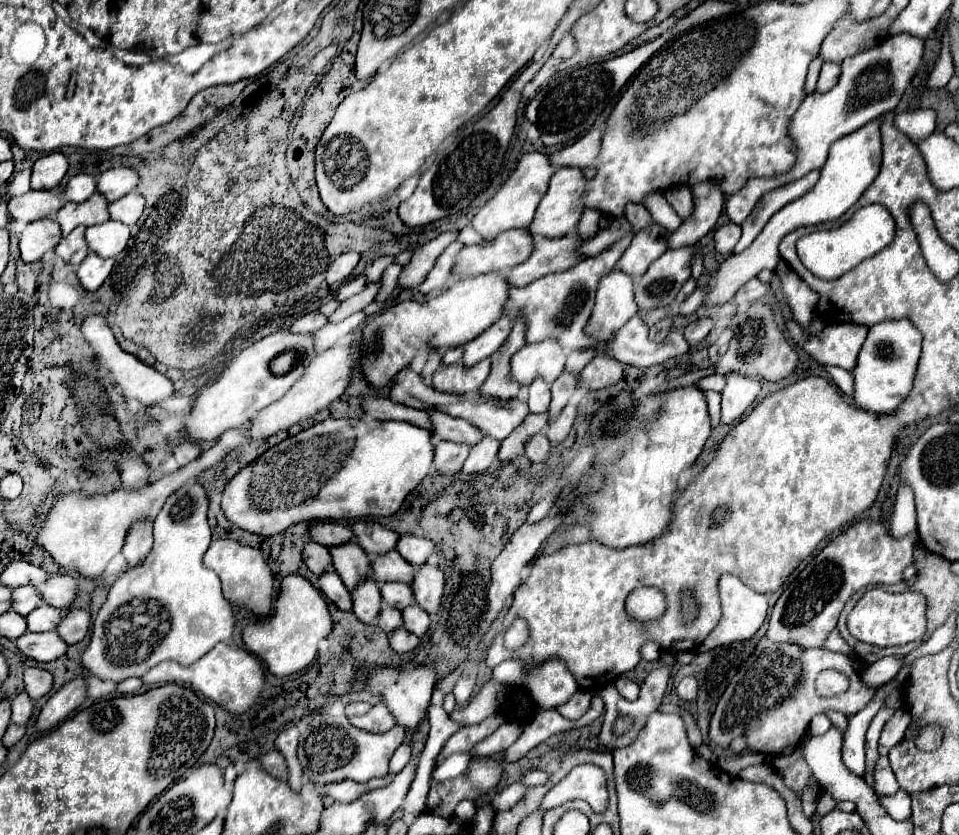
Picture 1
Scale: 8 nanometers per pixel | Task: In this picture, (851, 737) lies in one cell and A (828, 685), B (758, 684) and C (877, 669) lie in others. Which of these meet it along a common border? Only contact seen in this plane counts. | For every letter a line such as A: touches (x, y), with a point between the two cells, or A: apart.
A: apart
B: touches (866, 705)
C: touches (886, 682)

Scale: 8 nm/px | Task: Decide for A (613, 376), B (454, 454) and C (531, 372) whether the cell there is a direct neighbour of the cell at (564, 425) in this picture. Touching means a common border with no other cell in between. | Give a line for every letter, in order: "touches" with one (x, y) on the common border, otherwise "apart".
A: apart
B: apart
C: apart

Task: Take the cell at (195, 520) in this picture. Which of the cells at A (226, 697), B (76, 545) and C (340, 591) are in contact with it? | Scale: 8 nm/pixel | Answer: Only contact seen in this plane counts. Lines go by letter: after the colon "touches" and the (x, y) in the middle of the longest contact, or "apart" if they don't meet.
A: touches (190, 663)
B: touches (171, 494)
C: apart

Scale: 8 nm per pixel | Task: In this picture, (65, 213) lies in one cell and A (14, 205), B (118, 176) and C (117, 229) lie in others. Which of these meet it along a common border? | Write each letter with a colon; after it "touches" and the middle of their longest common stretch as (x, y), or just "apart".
A: touches (59, 208)
B: touches (104, 196)
C: touches (97, 224)

